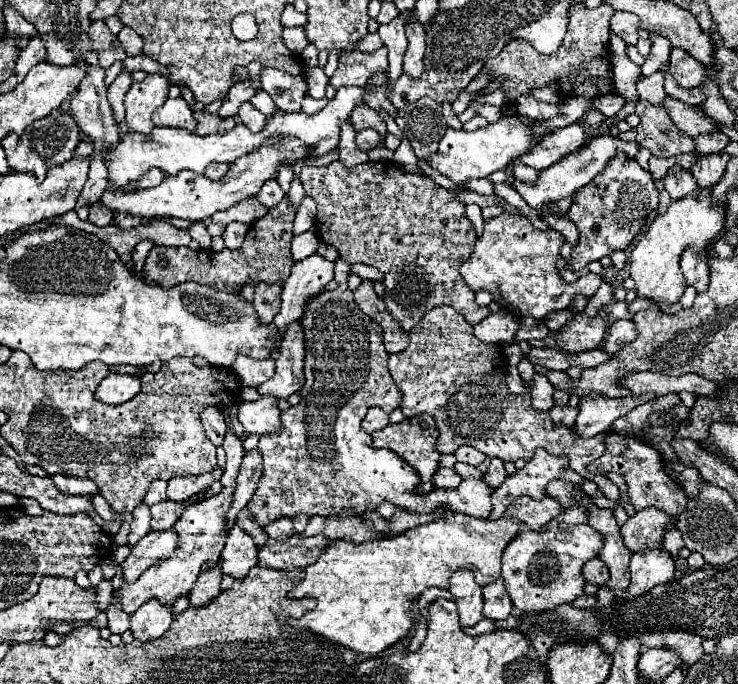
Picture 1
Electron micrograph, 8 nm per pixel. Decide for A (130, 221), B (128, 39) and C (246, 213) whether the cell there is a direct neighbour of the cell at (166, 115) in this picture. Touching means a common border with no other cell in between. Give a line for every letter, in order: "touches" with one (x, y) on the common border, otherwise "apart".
A: apart
B: apart
C: apart

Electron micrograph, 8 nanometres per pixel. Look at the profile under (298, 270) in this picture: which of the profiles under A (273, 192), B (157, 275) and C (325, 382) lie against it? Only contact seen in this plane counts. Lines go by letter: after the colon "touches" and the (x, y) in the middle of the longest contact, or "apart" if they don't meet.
A: apart
B: touches (290, 272)
C: touches (306, 302)

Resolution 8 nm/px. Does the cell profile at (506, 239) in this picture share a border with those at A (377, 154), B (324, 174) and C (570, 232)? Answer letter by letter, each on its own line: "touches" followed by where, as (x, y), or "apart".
A: apart
B: touches (460, 265)
C: touches (558, 231)

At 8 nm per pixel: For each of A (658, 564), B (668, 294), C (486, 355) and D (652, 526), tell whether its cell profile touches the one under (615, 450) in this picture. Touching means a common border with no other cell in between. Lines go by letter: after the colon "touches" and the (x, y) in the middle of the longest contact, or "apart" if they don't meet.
A: apart
B: apart
C: touches (597, 458)
D: touches (658, 510)

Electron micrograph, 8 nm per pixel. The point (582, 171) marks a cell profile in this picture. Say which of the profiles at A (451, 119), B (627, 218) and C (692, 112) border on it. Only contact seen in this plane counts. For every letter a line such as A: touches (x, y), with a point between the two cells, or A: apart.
A: apart
B: touches (604, 167)
C: apart

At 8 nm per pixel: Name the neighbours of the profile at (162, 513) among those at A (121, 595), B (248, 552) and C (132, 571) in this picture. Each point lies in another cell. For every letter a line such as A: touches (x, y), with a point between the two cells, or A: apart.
A: touches (179, 516)
B: apart
C: touches (162, 530)

